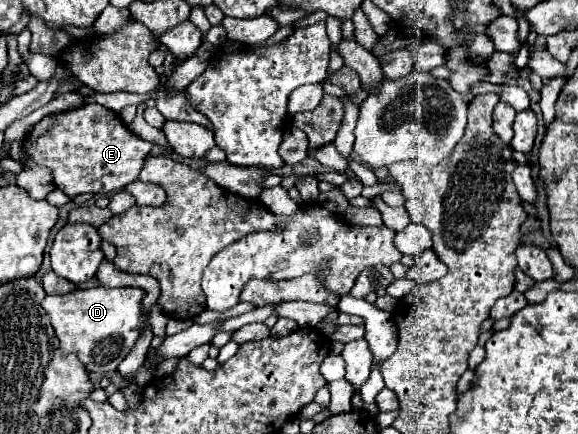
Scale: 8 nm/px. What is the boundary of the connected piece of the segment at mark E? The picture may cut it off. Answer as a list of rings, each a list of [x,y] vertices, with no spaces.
[[[85,104],[79,110],[69,110],[61,114],[49,114],[41,122],[35,124],[33,132],[25,138],[25,146],[31,154],[29,164],[43,164],[53,172],[53,182],[61,188],[67,196],[77,194],[113,194],[123,190],[127,184],[137,180],[139,170],[143,168],[145,156],[149,156],[153,144],[141,140],[139,136],[131,134],[123,124],[121,116],[101,104]]]

